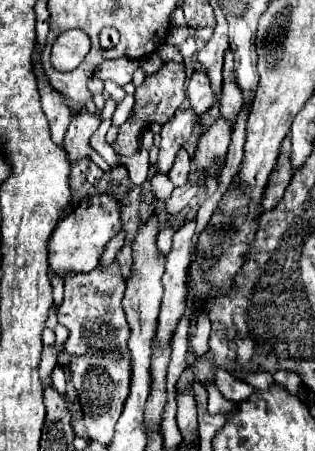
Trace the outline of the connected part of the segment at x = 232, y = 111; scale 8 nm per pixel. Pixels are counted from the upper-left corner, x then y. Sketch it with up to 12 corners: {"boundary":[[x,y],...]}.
{"boundary":[[232,51],[224,55],[220,115],[234,131],[244,97],[234,79]]}

